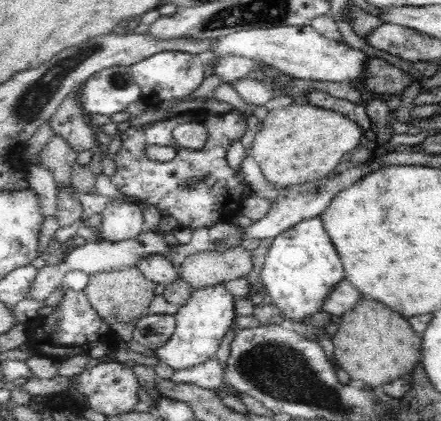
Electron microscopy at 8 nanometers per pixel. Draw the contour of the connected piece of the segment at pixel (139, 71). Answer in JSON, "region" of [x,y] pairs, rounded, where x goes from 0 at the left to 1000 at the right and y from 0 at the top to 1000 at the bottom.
{"region":[[[372,121],[336,133],[336,140],[299,154],[293,164],[299,185],[317,204],[320,235],[342,257],[356,254],[367,240],[413,235],[440,221],[465,190],[463,157],[460,133],[433,131],[413,121]]]}

